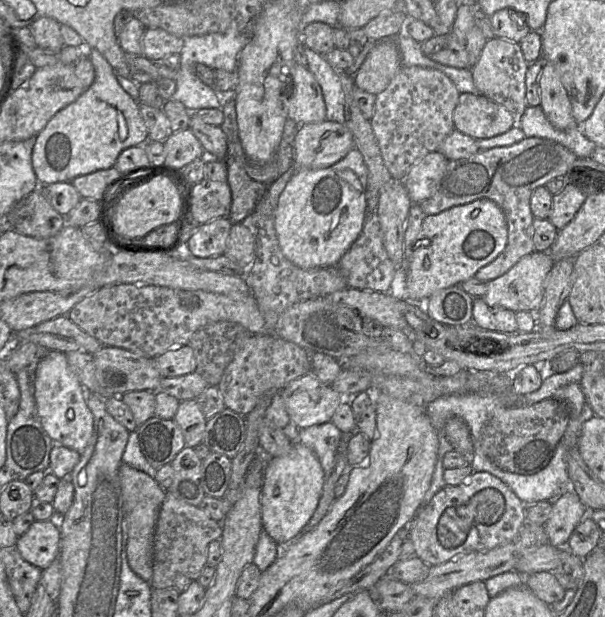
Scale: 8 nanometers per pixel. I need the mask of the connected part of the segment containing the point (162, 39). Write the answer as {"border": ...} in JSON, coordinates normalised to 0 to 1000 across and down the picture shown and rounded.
{"border":[[[243,45],[235,62],[235,89],[250,99],[263,99],[279,89],[299,86],[304,62],[266,45]]]}

